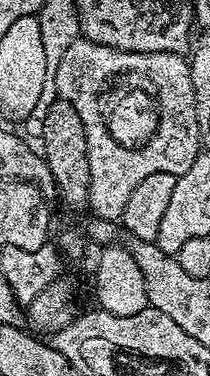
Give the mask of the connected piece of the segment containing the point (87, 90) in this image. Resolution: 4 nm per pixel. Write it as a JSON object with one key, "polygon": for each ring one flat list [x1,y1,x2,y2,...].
{"polygon":[[62,68,62,70,57,70,56,72,56,88,55,91,57,95,61,98,65,98,69,104,78,112,78,116,82,116,82,124,84,125,84,131,90,132,90,122,99,121,101,125,106,130,106,136,108,136,109,141,113,142,113,145,118,146,132,146,132,148,146,148,150,141,150,130,154,128,154,124,158,122,169,123,169,120,164,120,156,104,156,96,150,96,144,92,144,96,140,92,116,92,116,72,112,72,108,78,104,78,102,82,82,82,82,76,80,80,74,80,74,68]]}

